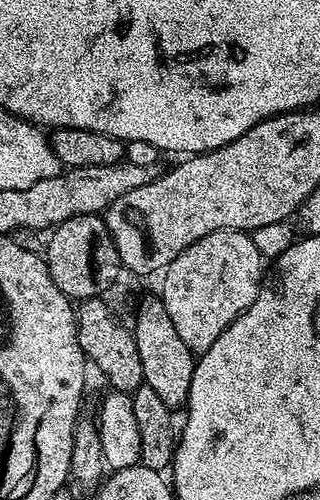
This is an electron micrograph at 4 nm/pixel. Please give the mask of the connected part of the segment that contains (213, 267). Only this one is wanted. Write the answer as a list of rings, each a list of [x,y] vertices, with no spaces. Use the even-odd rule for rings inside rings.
[[[240,230],[212,232],[192,244],[172,264],[166,267],[162,278],[160,297],[172,325],[193,350],[201,356],[216,344],[216,336],[224,332],[248,307],[258,299],[264,285],[264,259],[256,248],[253,237]]]

